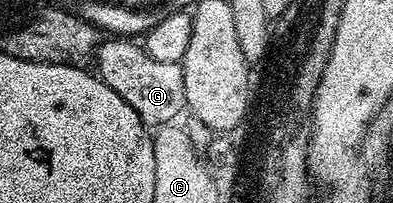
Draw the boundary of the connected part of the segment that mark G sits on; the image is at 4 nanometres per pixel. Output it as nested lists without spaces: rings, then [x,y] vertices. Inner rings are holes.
[[[116,35],[112,41],[101,40],[94,53],[95,72],[101,81],[118,91],[134,111],[144,120],[145,126],[159,127],[177,120],[176,116],[185,112],[184,67],[178,61],[159,61],[145,51],[143,44]]]

